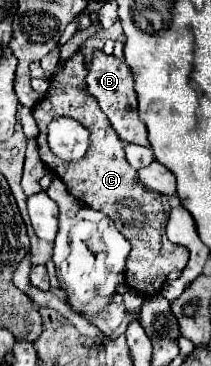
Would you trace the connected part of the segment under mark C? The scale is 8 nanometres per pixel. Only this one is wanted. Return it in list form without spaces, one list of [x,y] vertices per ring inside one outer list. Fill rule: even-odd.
[[[79,51],[65,63],[59,63],[49,79],[51,87],[47,95],[33,107],[33,117],[39,127],[37,137],[39,155],[41,161],[65,183],[69,195],[113,219],[117,231],[123,233],[125,239],[131,243],[131,253],[125,263],[125,283],[143,295],[155,295],[161,291],[167,273],[175,269],[177,271],[185,269],[189,261],[189,251],[185,247],[165,247],[163,237],[165,237],[165,223],[169,219],[169,201],[165,195],[147,189],[139,181],[137,171],[127,163],[123,141],[111,127],[105,113],[99,109],[97,99],[87,93],[83,65],[85,57]],[[57,117],[71,117],[89,131],[89,149],[83,159],[63,161],[51,153],[45,133],[47,125]]]

